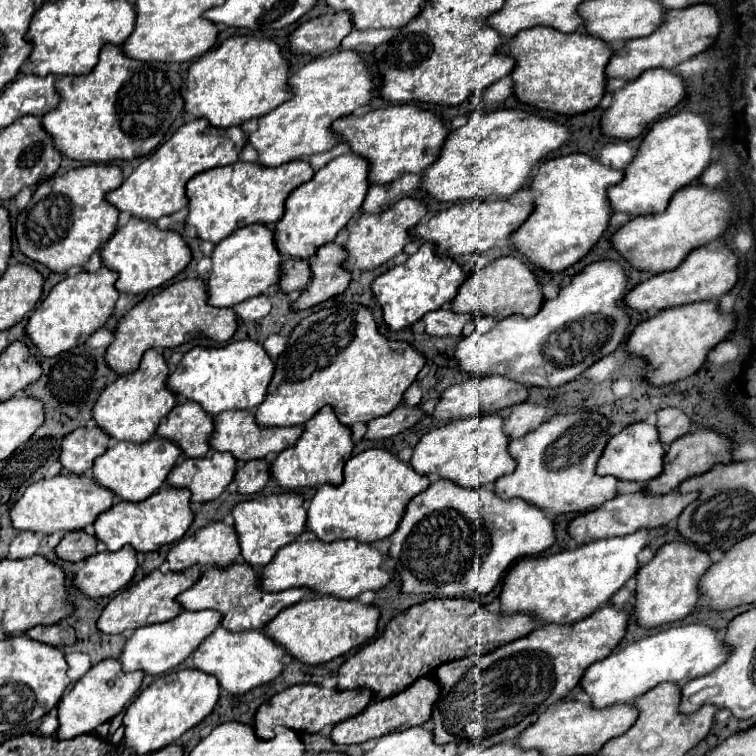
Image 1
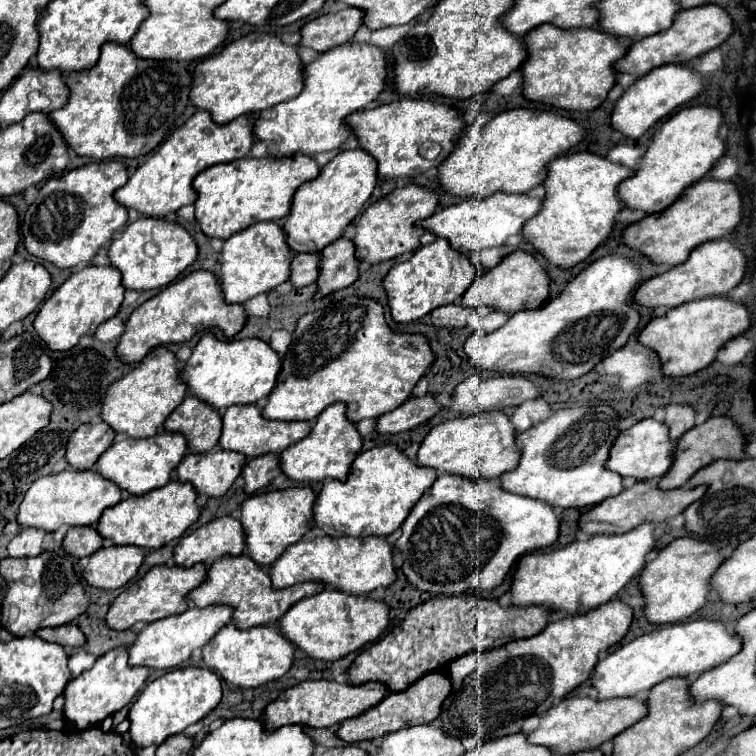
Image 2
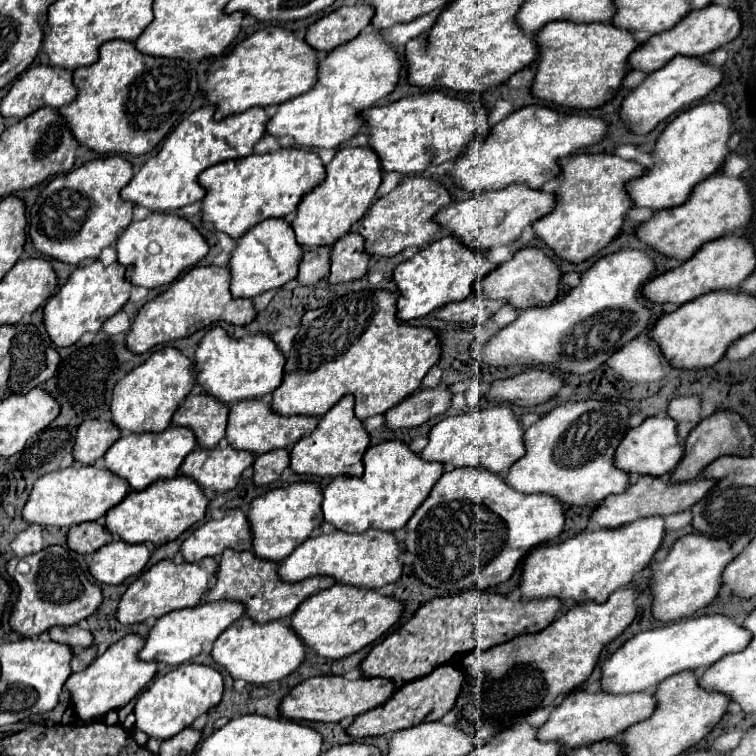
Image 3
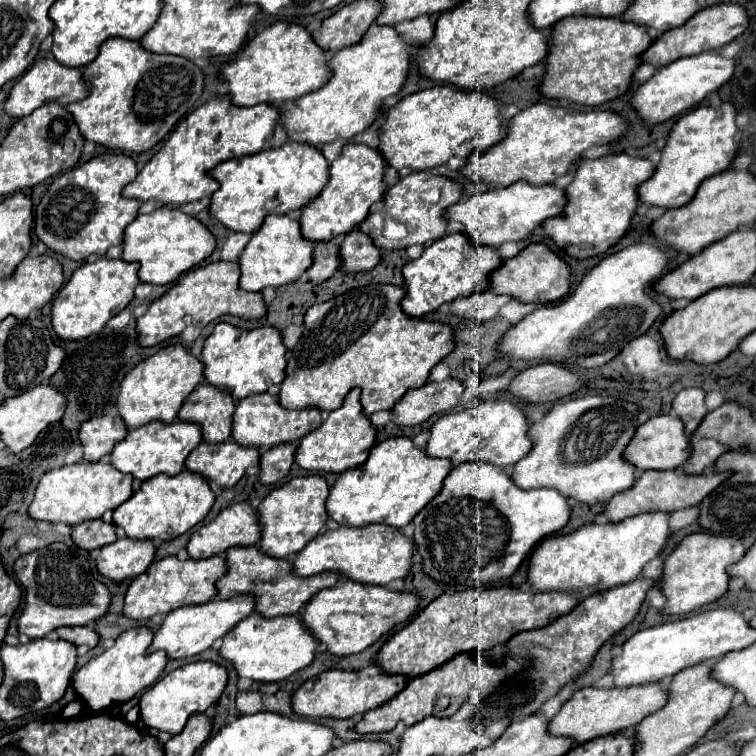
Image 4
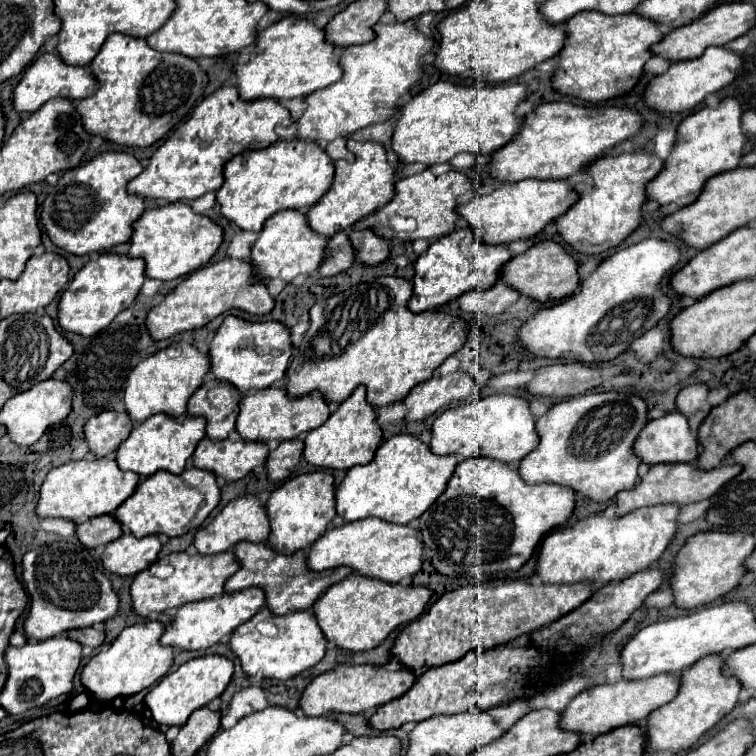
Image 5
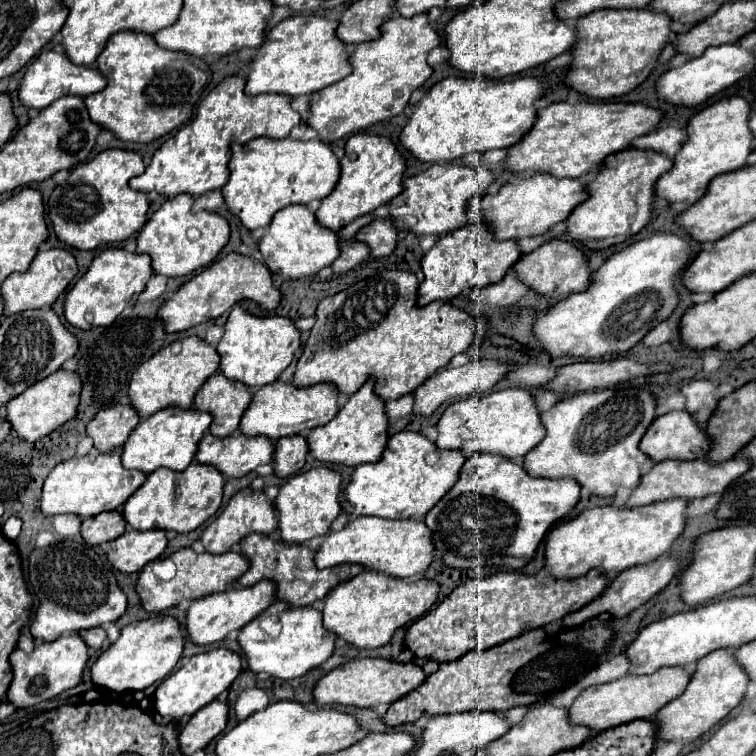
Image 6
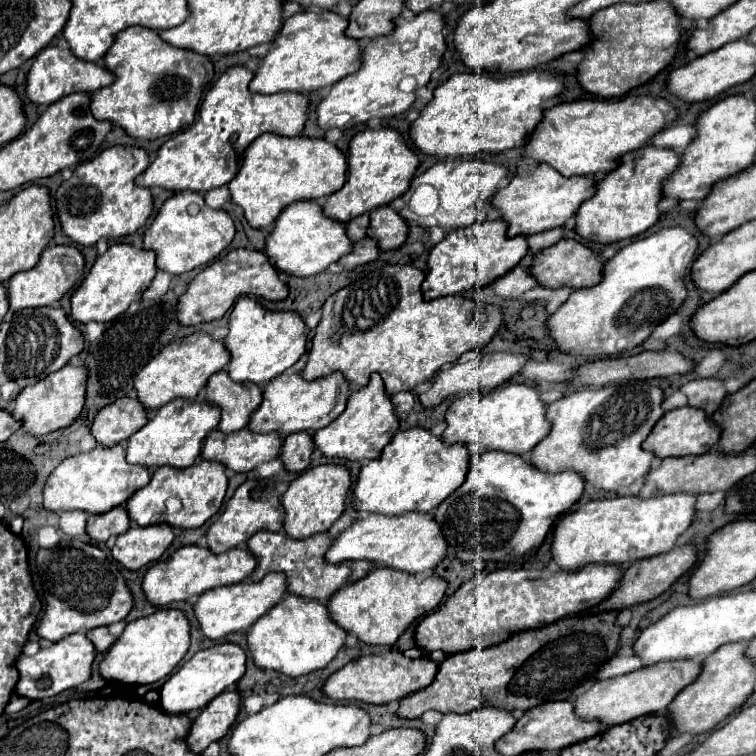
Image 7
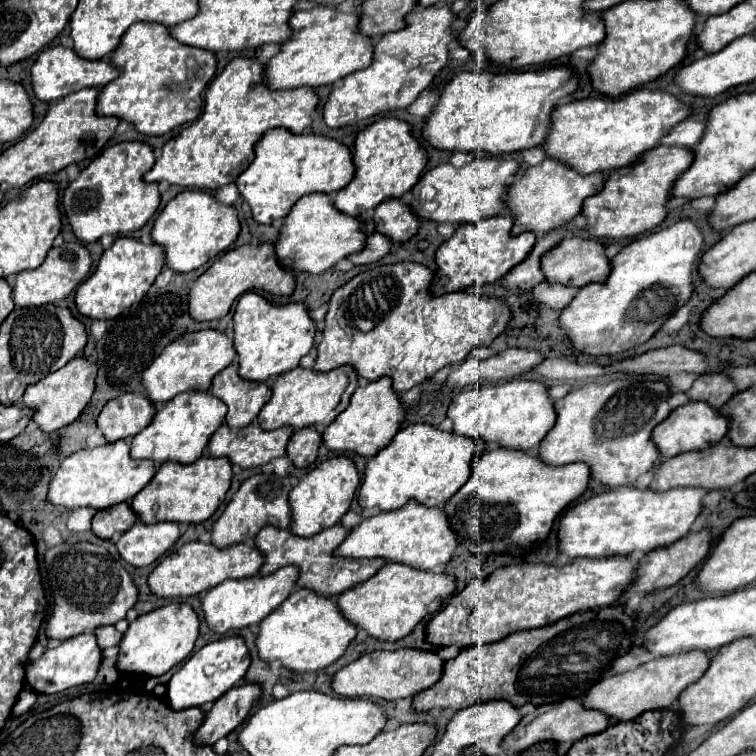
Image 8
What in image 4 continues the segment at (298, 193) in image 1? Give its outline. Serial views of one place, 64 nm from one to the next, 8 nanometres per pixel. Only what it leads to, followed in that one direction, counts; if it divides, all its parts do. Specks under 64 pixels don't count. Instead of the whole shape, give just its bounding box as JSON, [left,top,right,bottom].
[300,142,388,240]

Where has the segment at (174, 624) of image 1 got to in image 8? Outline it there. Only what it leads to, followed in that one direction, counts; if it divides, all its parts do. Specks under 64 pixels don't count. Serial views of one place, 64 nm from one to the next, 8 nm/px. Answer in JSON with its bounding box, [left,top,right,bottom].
[202,566,296,634]

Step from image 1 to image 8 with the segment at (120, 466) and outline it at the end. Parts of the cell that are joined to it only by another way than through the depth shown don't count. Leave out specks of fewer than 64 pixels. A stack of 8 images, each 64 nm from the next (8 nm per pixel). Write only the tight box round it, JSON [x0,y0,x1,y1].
[130,390,228,464]

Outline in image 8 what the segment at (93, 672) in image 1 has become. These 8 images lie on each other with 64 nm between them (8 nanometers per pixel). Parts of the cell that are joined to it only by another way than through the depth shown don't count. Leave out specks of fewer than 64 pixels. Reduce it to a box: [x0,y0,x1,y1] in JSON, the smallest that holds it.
[118,602,200,676]

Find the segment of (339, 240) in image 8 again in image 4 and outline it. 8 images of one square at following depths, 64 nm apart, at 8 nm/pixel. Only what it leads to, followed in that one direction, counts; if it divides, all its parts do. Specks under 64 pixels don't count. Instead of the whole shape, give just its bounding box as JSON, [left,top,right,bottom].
[238,214,316,292]

